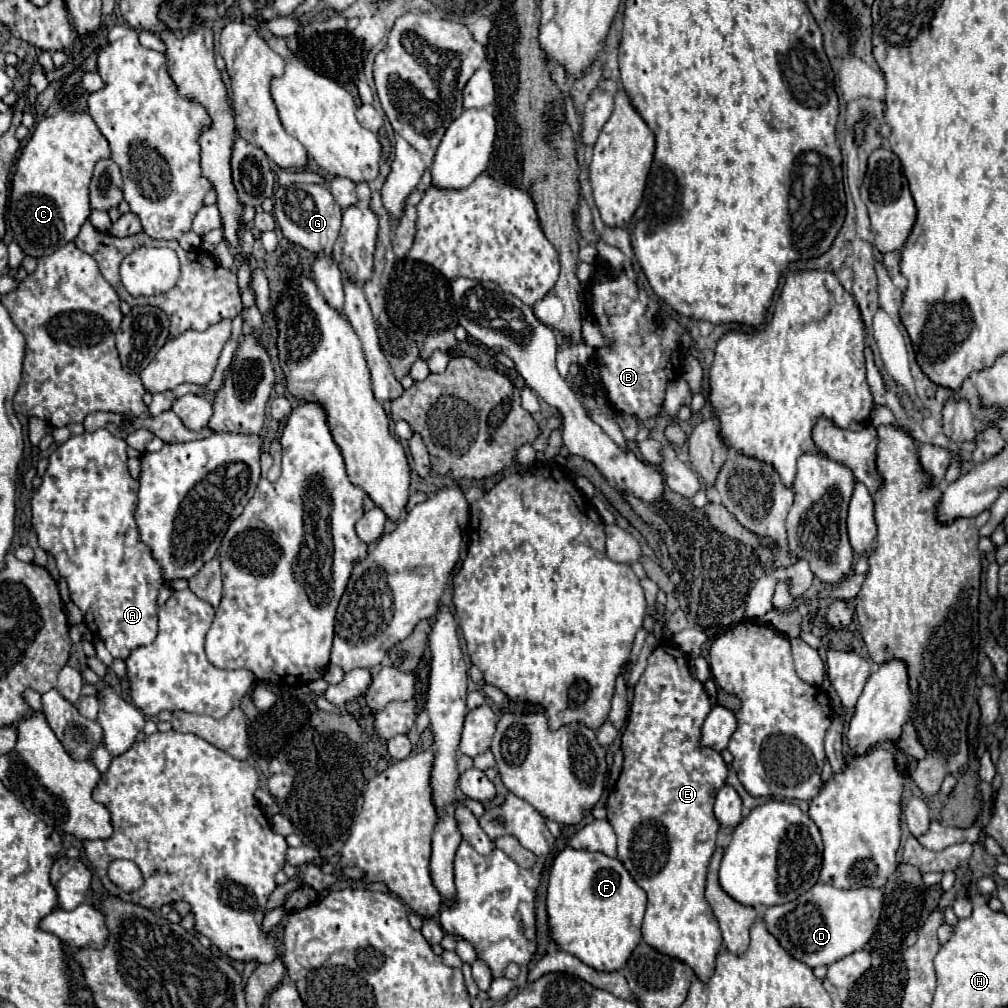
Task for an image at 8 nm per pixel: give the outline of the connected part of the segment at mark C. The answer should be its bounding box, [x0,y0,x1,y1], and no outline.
[9,108,111,258]

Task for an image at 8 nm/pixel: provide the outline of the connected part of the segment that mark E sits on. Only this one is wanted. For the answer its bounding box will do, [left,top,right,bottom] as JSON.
[607,646,727,980]

